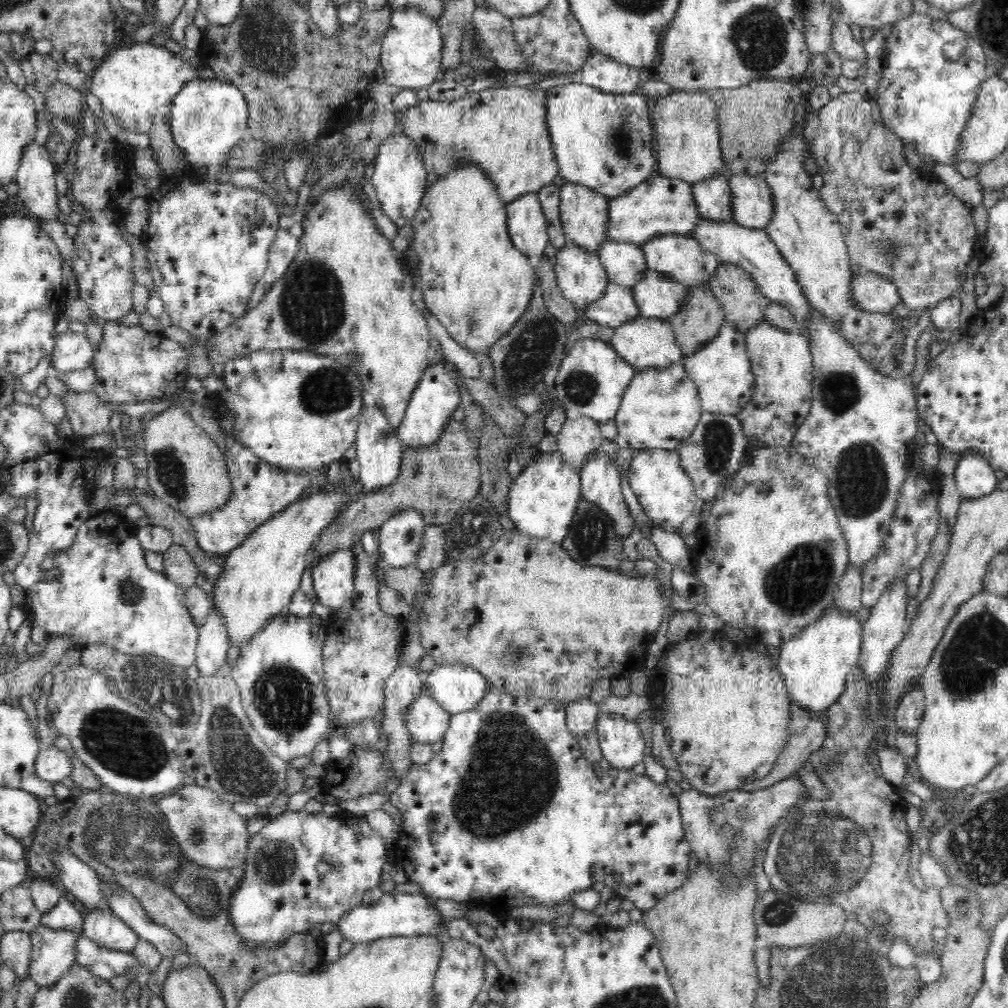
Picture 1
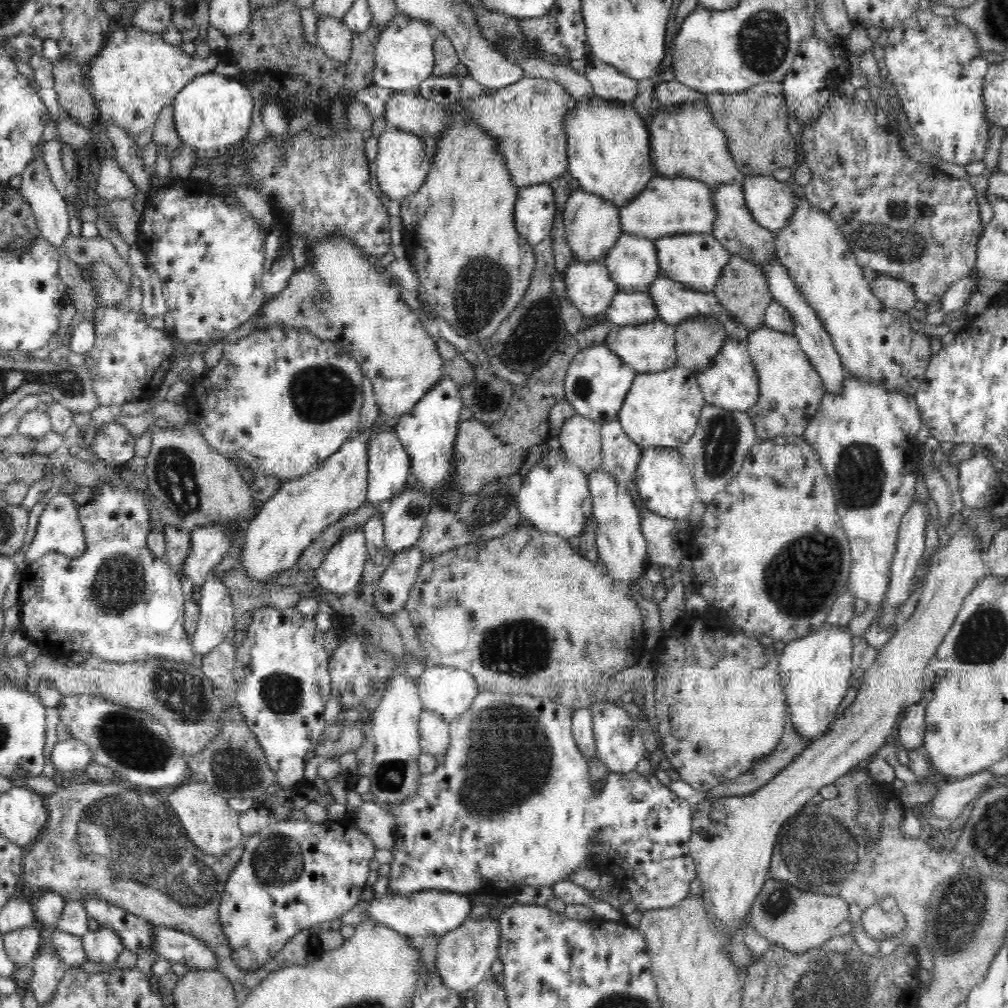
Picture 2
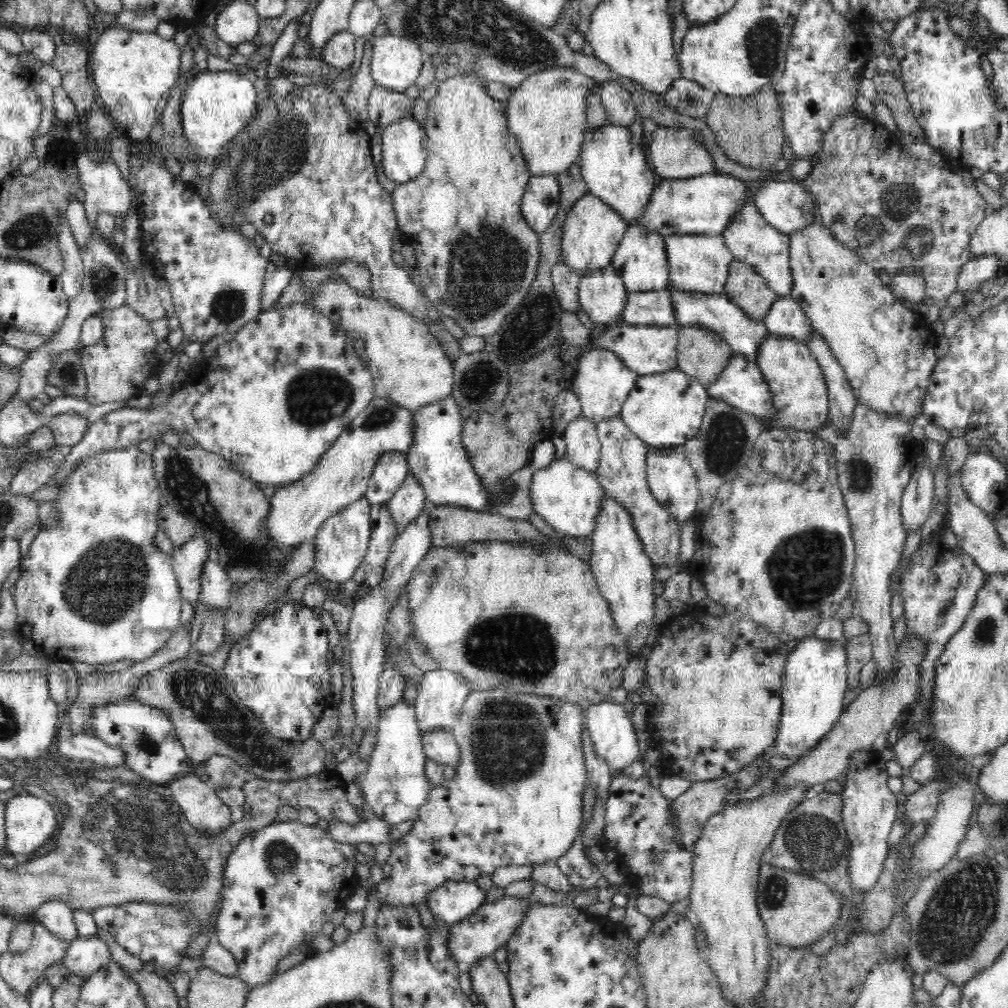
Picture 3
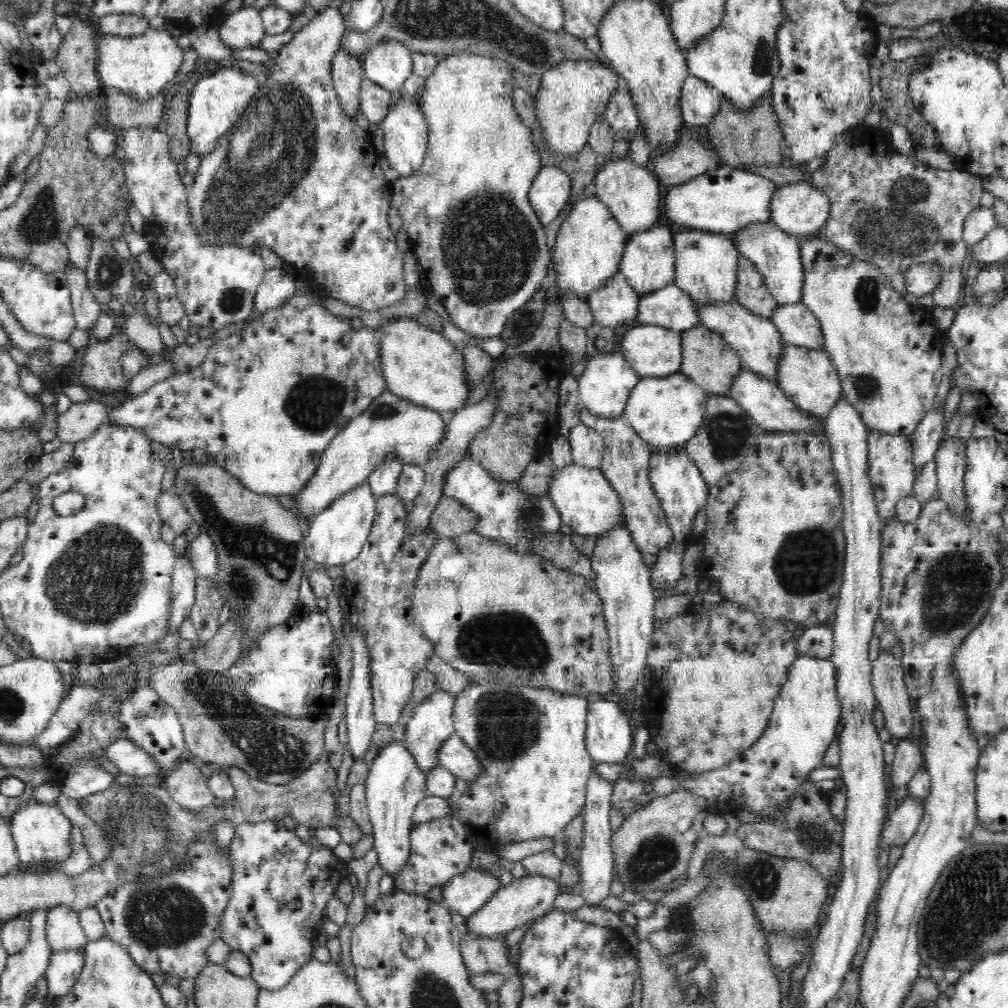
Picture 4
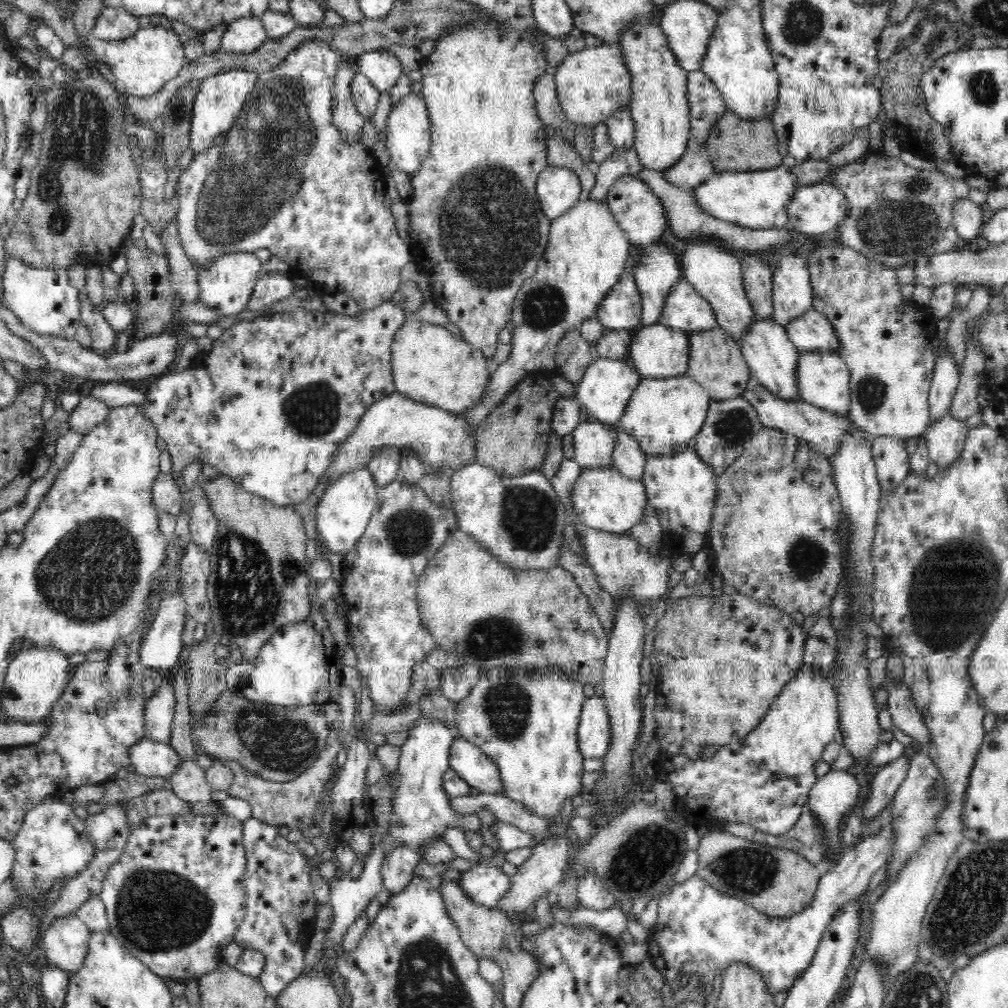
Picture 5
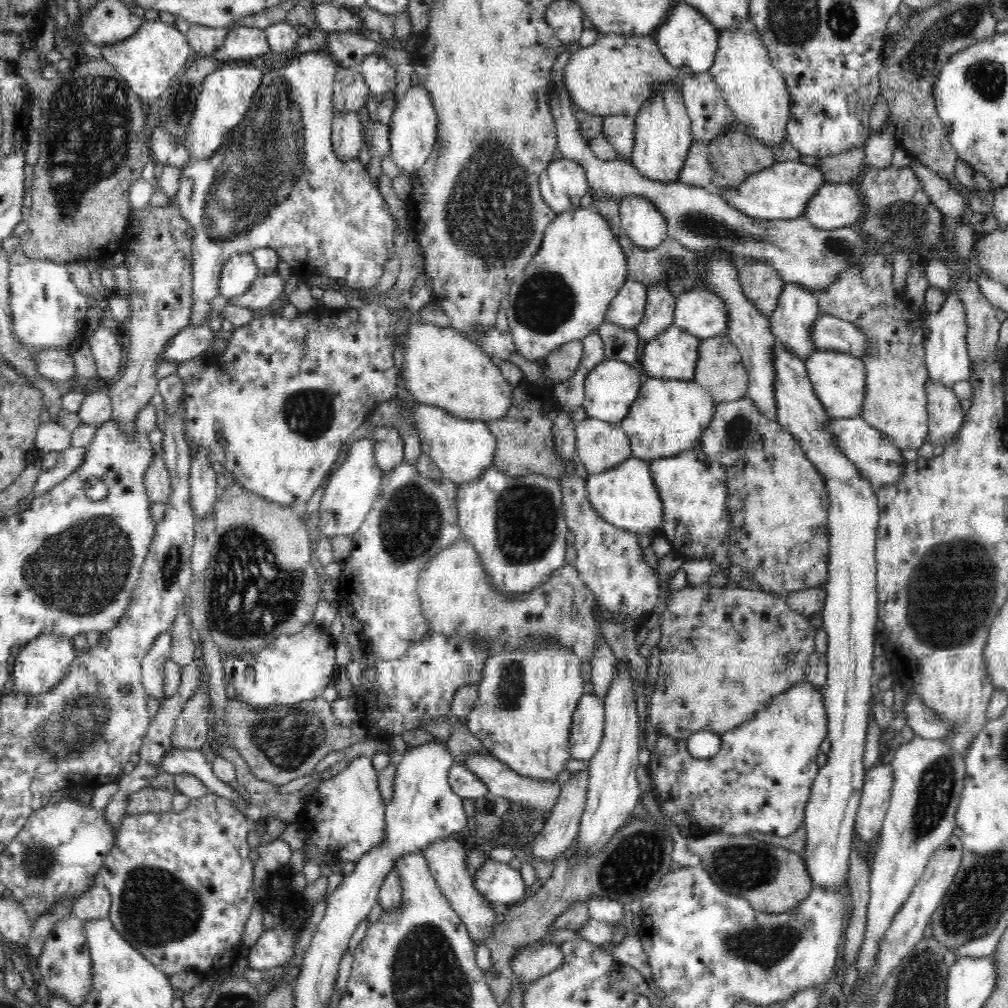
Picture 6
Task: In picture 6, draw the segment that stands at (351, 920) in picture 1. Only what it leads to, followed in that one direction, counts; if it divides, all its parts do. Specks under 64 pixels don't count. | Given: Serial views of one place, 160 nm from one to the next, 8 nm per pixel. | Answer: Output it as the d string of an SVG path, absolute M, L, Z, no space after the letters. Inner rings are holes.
M487 859L478 871L473 872L476 891L489 904L504 910L522 902L530 890L522 880L521 872L509 864Z

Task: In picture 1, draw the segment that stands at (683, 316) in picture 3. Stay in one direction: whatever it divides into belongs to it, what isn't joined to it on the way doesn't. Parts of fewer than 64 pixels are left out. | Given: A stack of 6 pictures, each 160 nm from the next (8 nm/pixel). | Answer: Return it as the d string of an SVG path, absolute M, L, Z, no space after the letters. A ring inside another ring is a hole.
M646 270L643 277L631 287L640 317L648 319L667 319L680 310L680 305L688 296L688 285L680 284L675 280L661 276L659 272Z

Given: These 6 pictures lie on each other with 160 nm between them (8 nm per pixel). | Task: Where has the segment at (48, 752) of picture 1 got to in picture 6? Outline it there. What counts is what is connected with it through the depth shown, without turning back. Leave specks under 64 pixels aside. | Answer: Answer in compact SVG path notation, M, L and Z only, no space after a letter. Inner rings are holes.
M170 749L164 755L161 772L168 772L172 775L196 776L208 787L209 792L228 799L238 811L249 804L240 789L236 790L230 787L228 782L222 782L214 774L211 763L205 757L205 750Z

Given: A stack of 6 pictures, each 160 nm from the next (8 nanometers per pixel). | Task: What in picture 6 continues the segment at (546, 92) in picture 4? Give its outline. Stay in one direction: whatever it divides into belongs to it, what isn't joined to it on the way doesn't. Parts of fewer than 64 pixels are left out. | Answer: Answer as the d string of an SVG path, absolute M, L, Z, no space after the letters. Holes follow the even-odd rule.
M599 35L595 43L571 54L564 84L573 104L592 116L634 115L664 83L678 83L686 76L664 58L652 37Z

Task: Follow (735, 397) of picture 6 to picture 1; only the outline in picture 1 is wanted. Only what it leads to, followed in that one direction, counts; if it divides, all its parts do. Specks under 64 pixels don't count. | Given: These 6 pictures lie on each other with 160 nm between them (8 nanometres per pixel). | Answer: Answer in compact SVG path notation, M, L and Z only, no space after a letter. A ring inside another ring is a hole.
M689 285L688 296L680 305L680 310L666 320L671 324L682 356L696 352L704 343L716 338L720 327L725 323L725 312L709 285Z

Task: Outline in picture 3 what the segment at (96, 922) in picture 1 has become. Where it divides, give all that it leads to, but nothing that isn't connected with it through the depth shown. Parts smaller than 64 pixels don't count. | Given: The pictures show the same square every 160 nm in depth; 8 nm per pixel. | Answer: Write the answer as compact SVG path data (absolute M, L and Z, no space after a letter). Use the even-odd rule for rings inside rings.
M77 936L69 942L60 966L62 975L72 973L82 979L108 966L110 960L112 960L112 954L104 940L98 936L88 938ZM66 969L68 974L65 973Z

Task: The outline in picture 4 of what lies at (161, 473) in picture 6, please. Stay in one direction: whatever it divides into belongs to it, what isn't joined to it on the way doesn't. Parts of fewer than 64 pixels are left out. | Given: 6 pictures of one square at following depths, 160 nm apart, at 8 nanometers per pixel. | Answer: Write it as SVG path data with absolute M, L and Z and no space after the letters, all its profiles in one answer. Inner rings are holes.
M172 488L160 494L157 501L157 510L160 519L178 536L186 533L188 528L192 526L193 518Z

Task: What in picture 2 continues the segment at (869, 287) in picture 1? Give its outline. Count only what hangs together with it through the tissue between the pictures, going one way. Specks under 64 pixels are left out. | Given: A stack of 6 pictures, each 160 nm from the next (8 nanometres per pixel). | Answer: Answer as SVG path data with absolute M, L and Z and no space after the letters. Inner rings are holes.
M878 274L877 279L871 282L870 288L877 300L888 308L906 311L914 307L917 301L909 282L888 275Z

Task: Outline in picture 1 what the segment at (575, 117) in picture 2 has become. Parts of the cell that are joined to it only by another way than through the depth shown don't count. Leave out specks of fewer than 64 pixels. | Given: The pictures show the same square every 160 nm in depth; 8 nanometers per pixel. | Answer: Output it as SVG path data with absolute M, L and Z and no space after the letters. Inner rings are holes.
M579 80L547 90L545 123L559 175L613 199L652 176L657 165L651 101L639 93L604 92Z

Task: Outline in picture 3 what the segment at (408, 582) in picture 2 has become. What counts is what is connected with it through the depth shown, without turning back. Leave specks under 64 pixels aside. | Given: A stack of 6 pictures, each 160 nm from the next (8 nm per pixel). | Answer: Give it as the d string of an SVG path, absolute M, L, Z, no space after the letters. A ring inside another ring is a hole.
M427 503L427 507L418 517L410 520L410 524L399 532L392 545L382 580L378 587L374 587L367 595L357 598L353 604L353 612L347 632L350 641L350 670L353 676L353 708L355 710L355 722L363 732L366 727L377 724L380 707L377 703L379 693L379 680L384 670L385 638L384 630L388 624L388 616L392 612L392 606L404 594L404 588L411 581L412 574L417 564L424 560L431 548L431 536L429 529L429 517L433 505Z

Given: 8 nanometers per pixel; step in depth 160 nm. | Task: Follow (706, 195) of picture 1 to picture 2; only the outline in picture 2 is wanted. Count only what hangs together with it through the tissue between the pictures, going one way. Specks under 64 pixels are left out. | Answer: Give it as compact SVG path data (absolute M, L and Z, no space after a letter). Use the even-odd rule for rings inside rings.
M719 184L714 186L712 193L715 219L711 233L724 245L732 256L741 256L744 260L762 266L768 264L775 256L774 231L766 230L756 224L745 203L741 185Z

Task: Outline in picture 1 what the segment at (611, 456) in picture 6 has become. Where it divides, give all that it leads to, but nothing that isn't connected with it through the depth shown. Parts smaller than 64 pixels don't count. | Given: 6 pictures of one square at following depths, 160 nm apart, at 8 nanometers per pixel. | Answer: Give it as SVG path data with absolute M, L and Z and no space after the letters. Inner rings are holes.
M588 417L566 420L556 439L557 452L568 466L577 470L595 452L602 451L600 426Z

